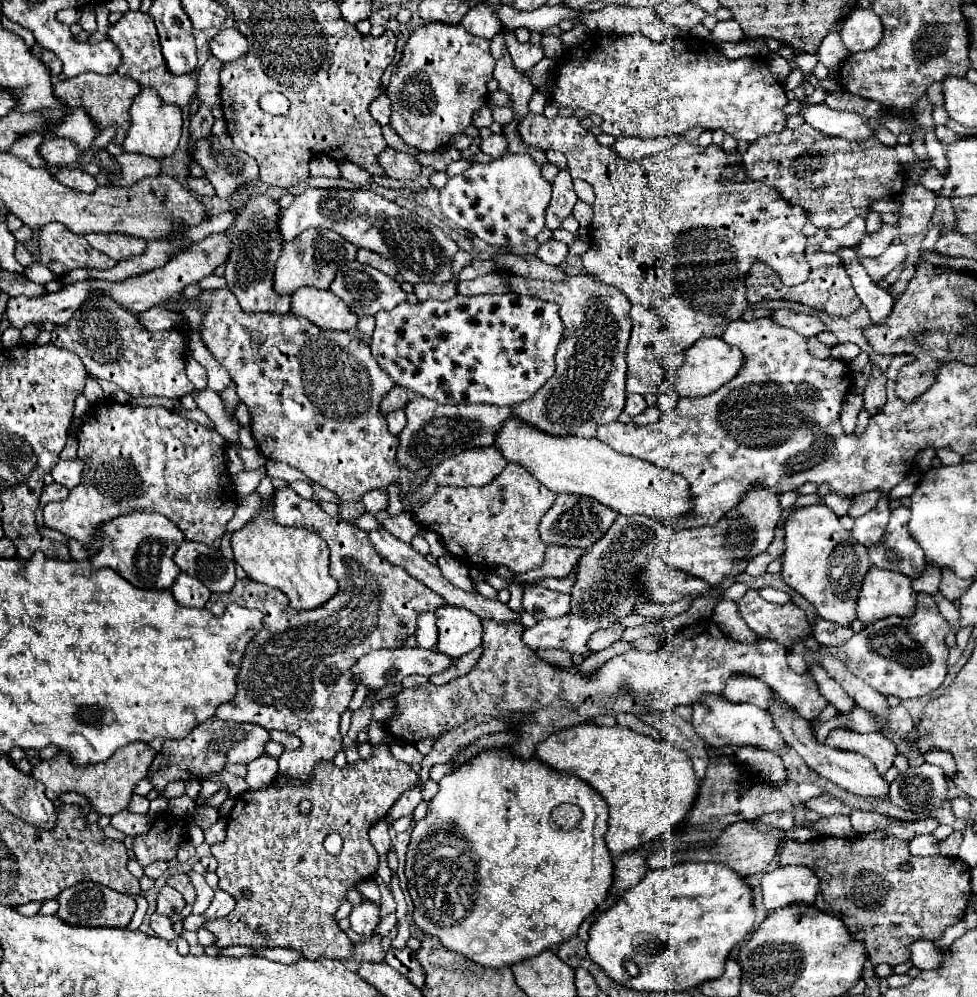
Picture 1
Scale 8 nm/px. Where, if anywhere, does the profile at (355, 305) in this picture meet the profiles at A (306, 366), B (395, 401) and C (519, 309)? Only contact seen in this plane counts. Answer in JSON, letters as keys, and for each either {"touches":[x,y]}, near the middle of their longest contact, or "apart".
{"A":"apart","B":"apart","C":{"touches":[390,309]}}

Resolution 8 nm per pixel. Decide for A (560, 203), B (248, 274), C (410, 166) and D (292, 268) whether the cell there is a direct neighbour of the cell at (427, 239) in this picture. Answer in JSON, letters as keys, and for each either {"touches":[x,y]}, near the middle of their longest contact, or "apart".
{"A":"apart","B":{"touches":[277,226]},"C":"apart","D":{"touches":[326,229]}}

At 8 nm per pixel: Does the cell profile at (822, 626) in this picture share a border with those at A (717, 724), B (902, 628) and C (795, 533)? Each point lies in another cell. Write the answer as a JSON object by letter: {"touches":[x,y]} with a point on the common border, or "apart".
{"A":"apart","B":{"touches":[840,644]},"C":{"touches":[832,622]}}

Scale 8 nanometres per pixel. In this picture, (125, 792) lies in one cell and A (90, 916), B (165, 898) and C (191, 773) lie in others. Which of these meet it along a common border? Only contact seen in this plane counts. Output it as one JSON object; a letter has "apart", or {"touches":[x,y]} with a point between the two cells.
{"A":"apart","B":"apart","C":{"touches":[149,765]}}

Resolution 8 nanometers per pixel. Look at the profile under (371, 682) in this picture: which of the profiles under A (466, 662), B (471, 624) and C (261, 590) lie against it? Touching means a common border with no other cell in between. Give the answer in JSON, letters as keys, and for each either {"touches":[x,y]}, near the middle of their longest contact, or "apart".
{"A":{"touches":[443,669]},"B":{"touches":[447,655]},"C":{"touches":[364,656]}}

